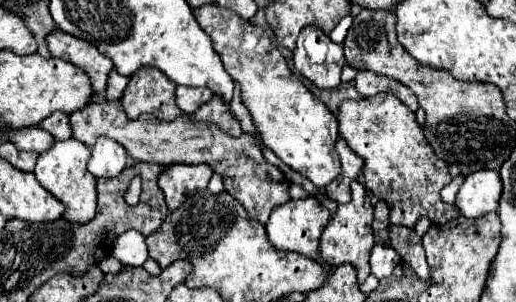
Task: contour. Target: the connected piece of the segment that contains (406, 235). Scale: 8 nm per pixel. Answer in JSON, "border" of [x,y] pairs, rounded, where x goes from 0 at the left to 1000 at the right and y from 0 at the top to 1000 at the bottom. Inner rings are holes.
{"border":[[[756,745],[752,785],[756,785],[760,818],[775,838],[779,864],[798,884],[798,897],[810,911],[810,924],[833,930],[818,791],[806,778],[806,765],[795,752],[779,752],[779,745]]]}

